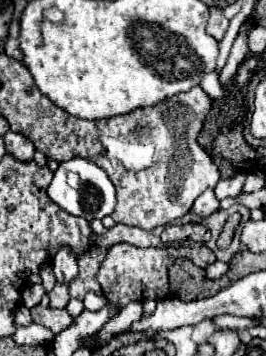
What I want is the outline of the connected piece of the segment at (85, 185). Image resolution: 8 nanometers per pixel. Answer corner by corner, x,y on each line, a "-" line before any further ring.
80,156
60,162
50,186
46,188
46,194
68,214
82,216
86,220
104,218
108,214
112,214
112,210
116,206
116,192
114,192
114,184
110,182
108,174
100,166
96,166
92,160
86,160

